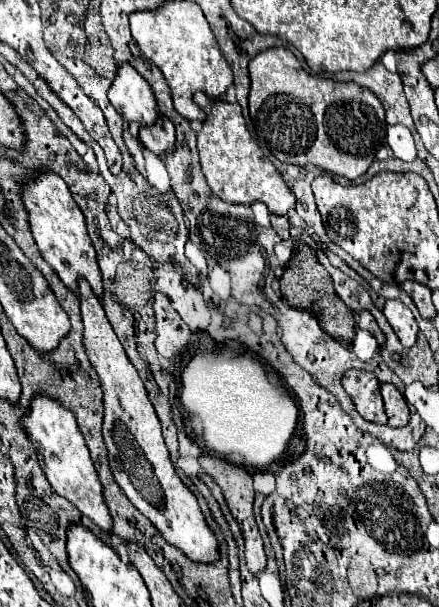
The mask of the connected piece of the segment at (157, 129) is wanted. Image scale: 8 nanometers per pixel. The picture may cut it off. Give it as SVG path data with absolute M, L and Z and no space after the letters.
M158 117L158 123L154 127L140 127L140 143L150 149L154 155L164 155L174 151L176 135L174 125L166 117Z

